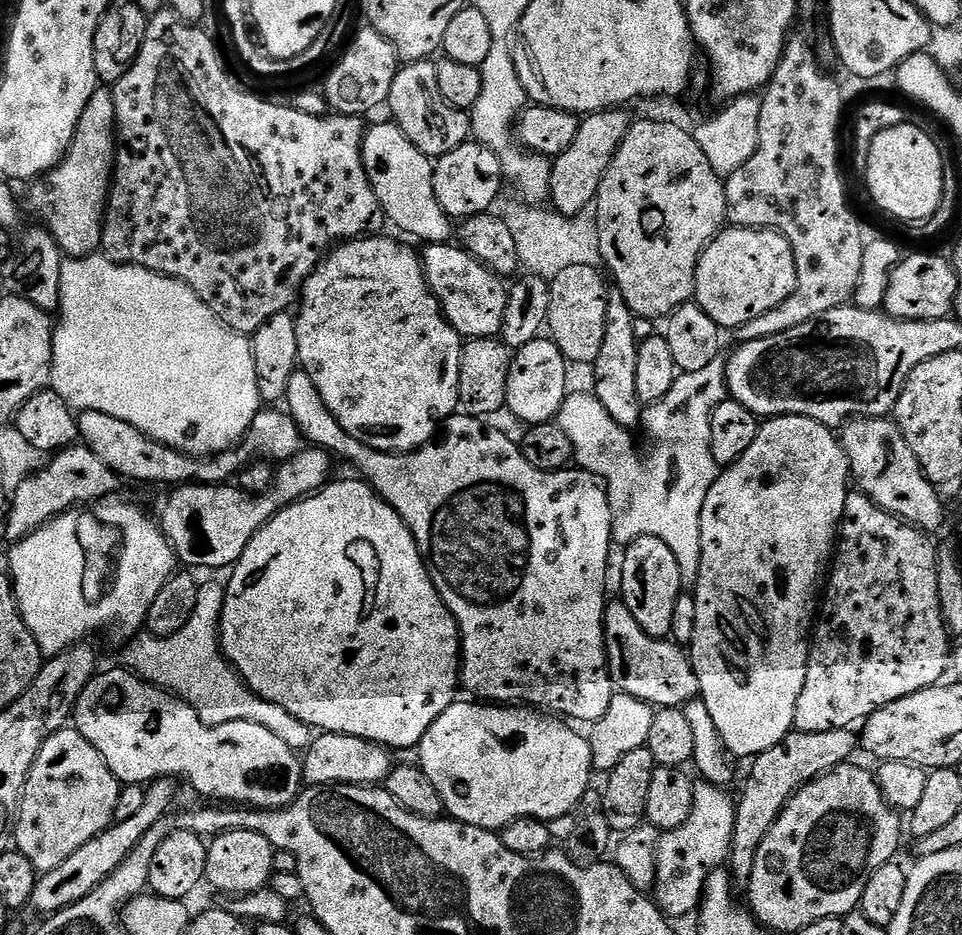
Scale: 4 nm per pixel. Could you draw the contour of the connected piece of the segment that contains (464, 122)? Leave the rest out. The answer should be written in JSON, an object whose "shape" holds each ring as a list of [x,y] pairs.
{"shape":[[[431,59],[410,60],[397,68],[394,86],[390,86],[387,111],[392,111],[391,119],[429,158],[439,158],[450,154],[450,150],[458,150],[470,136],[470,116],[465,109],[450,106],[446,98],[442,98],[442,90],[438,86],[438,70]]]}

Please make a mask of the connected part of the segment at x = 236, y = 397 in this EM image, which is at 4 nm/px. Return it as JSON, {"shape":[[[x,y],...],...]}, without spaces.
{"shape":[[[103,254],[68,258],[61,263],[60,307],[52,334],[50,387],[70,405],[81,404],[79,407],[83,411],[98,410],[102,414],[122,418],[122,422],[130,422],[138,430],[142,430],[142,434],[154,438],[160,444],[195,457],[210,456],[217,452],[235,449],[248,432],[248,427],[254,422],[254,418],[262,410],[262,401],[258,394],[258,378],[254,370],[252,342],[249,337],[226,327],[214,314],[214,310],[210,310],[210,306],[206,306],[206,302],[202,302],[202,298],[198,298],[198,294],[194,294],[194,290],[180,280],[173,280],[171,276],[140,268],[137,264],[117,264]]]}

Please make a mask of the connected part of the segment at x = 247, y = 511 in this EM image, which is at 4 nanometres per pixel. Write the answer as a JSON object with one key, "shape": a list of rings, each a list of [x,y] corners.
{"shape":[[[308,446],[294,458],[283,461],[275,469],[271,488],[260,495],[249,495],[239,487],[222,484],[197,484],[176,486],[160,508],[160,531],[168,539],[168,545],[181,565],[189,569],[231,569],[242,558],[246,546],[261,526],[275,516],[280,509],[294,504],[305,496],[319,492],[329,483],[334,460],[324,449]]]}

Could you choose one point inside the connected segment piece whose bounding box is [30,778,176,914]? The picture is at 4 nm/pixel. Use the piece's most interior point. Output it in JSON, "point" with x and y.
{"point":[85,869]}

